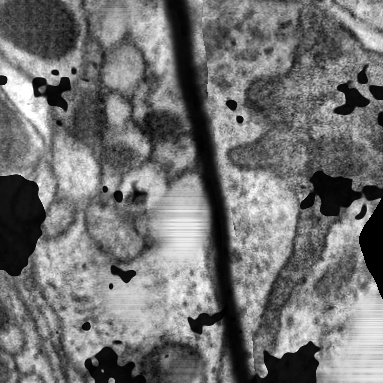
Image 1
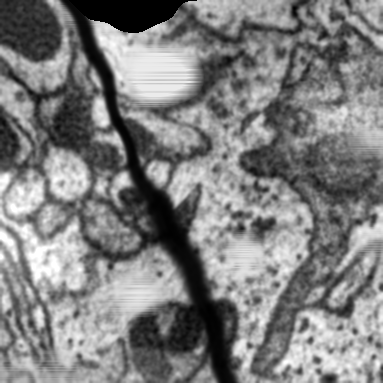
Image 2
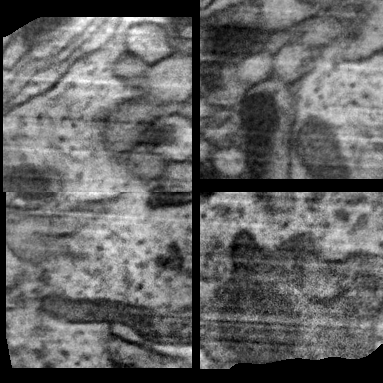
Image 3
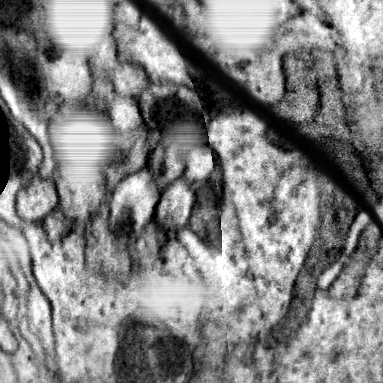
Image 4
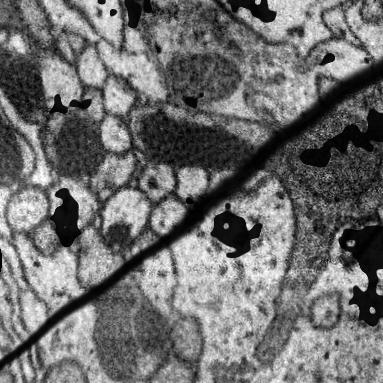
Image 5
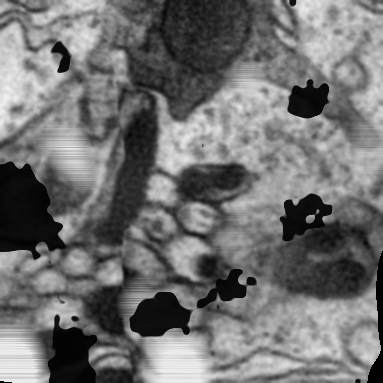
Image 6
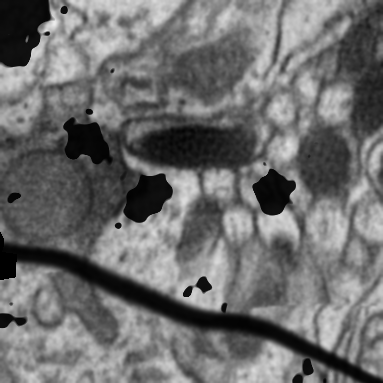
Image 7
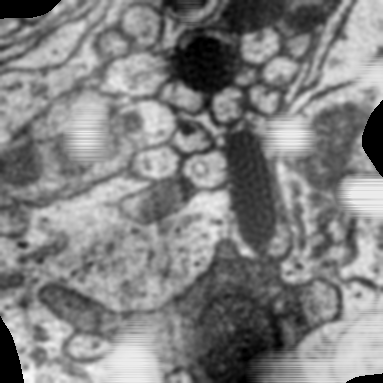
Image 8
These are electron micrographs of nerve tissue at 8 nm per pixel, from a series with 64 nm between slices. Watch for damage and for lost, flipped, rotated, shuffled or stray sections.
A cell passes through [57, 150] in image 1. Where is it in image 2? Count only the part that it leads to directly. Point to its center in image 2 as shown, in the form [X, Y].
[69, 176]

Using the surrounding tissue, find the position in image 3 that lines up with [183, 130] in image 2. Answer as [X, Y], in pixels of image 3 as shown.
[283, 174]

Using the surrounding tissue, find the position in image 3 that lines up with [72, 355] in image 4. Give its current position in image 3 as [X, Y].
[13, 123]

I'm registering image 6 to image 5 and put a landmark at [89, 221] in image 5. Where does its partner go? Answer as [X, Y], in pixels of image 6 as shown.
[184, 293]

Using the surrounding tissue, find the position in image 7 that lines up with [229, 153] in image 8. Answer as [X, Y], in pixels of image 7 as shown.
[231, 164]

